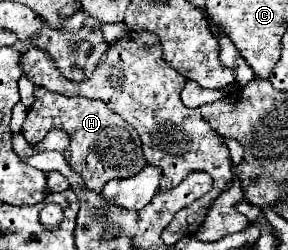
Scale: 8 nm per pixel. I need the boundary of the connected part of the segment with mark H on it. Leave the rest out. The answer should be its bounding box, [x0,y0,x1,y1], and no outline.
[22,87,140,191]

